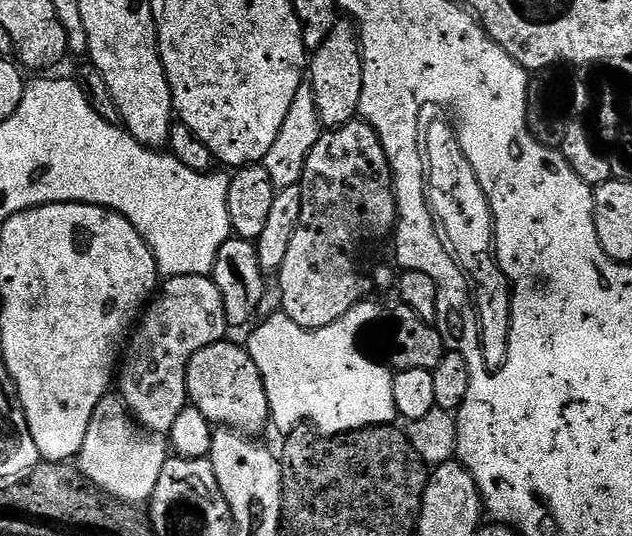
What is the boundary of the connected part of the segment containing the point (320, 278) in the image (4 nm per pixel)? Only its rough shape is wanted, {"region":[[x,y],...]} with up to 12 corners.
{"region":[[357,119],[306,159],[279,308],[330,326],[362,301],[352,256],[391,238],[396,184]]}

